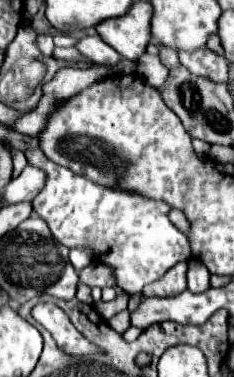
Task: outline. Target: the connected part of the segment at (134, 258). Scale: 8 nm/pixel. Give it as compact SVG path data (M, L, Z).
M40 149L26 151L28 163L48 173L44 189L38 193L34 213L44 219L58 243L68 249L88 251L92 261L112 269L116 285L126 293L142 293L142 289L160 279L170 267L192 257L190 243L168 219L170 205L160 199L146 199L136 191L98 185L66 167L50 163Z

